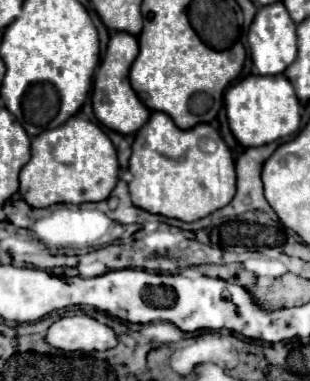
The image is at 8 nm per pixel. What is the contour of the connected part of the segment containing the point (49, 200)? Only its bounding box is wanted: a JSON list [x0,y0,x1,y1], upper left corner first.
[19,116,119,208]

